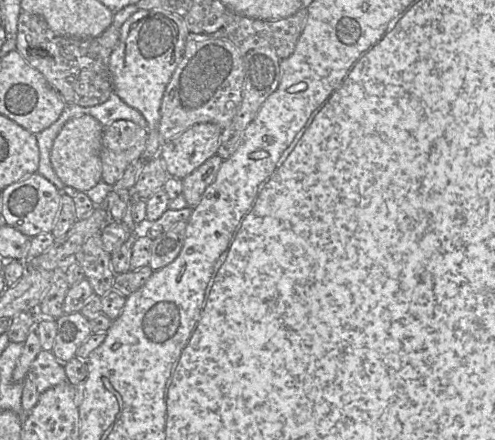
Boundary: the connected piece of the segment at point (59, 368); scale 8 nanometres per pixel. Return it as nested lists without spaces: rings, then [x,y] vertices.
[[[51,351],[39,352],[23,380],[21,405],[25,413],[33,409],[44,391],[66,381],[64,364]]]

